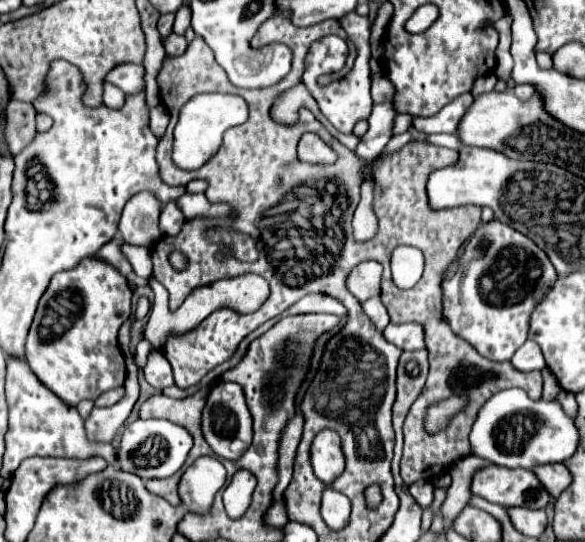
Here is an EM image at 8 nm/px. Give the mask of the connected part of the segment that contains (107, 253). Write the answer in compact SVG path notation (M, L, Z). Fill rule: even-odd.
M116 235L114 241L106 243L102 247L102 253L94 255L98 261L106 261L108 265L114 265L114 269L118 269L118 273L121 273L126 280L133 282L137 286L149 286L147 279L137 276L130 263L126 261L126 257L120 253L120 245L122 245L122 237Z

